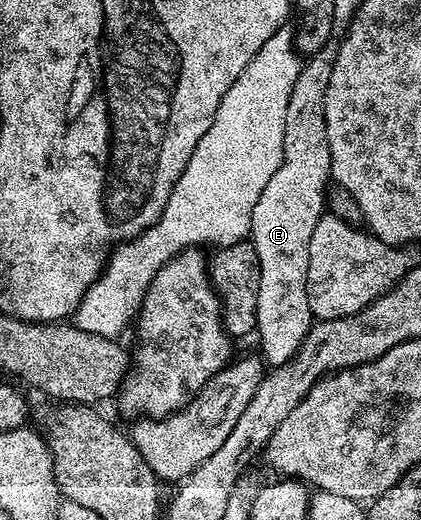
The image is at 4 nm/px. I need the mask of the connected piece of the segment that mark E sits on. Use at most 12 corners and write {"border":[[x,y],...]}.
{"border":[[310,57],[287,100],[281,163],[249,225],[255,334],[270,367],[315,321],[308,245],[327,210],[325,93]]}

